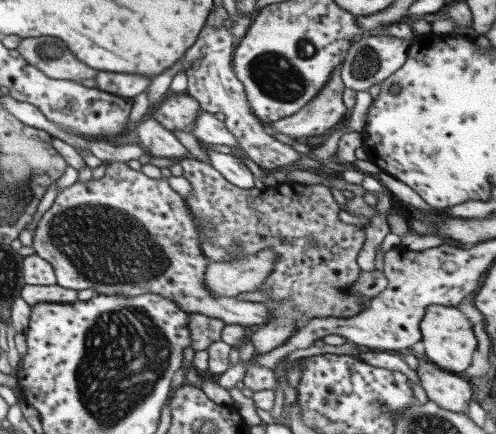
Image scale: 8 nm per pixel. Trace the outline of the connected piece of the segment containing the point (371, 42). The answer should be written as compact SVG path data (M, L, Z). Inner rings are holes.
M366 34L361 40L352 44L340 64L339 78L344 88L355 92L367 91L370 86L377 85L387 79L406 60L406 51L409 41L393 36L369 36Z

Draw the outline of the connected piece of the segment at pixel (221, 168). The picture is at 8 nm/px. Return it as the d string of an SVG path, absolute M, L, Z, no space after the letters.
M204 148L202 150L204 150L207 159L209 159L208 163L217 170L227 182L242 189L250 189L253 187L254 178L249 169L245 167L238 157L232 153L219 154L213 152L211 148Z

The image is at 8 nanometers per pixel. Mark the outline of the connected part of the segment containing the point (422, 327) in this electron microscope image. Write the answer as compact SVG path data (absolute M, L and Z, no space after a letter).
M429 305L418 326L418 338L423 343L424 354L430 363L444 371L459 374L471 362L471 353L476 345L476 338L470 321L457 307Z

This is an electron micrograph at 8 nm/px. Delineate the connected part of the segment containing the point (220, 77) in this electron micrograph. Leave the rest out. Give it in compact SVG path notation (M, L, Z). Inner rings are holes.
M209 22L205 28L201 28L195 43L181 59L181 71L186 77L186 94L191 95L205 112L212 115L221 112L225 128L235 137L241 151L262 170L282 169L300 160L301 156L287 144L282 144L267 134L264 124L251 112L243 86L232 69L233 41L228 25L221 24L217 29Z

